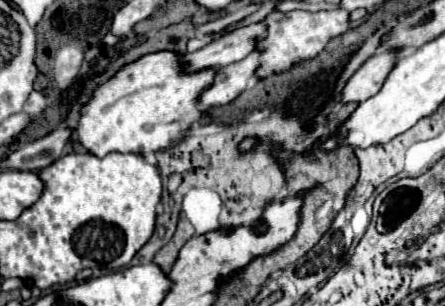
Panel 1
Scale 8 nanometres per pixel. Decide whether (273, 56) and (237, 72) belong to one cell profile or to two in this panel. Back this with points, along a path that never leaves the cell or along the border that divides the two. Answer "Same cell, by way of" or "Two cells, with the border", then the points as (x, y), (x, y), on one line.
Two cells, with the border (254, 80), (256, 71), (258, 71), (259, 66), (261, 66), (260, 59), (263, 55), (262, 51), (256, 49)

